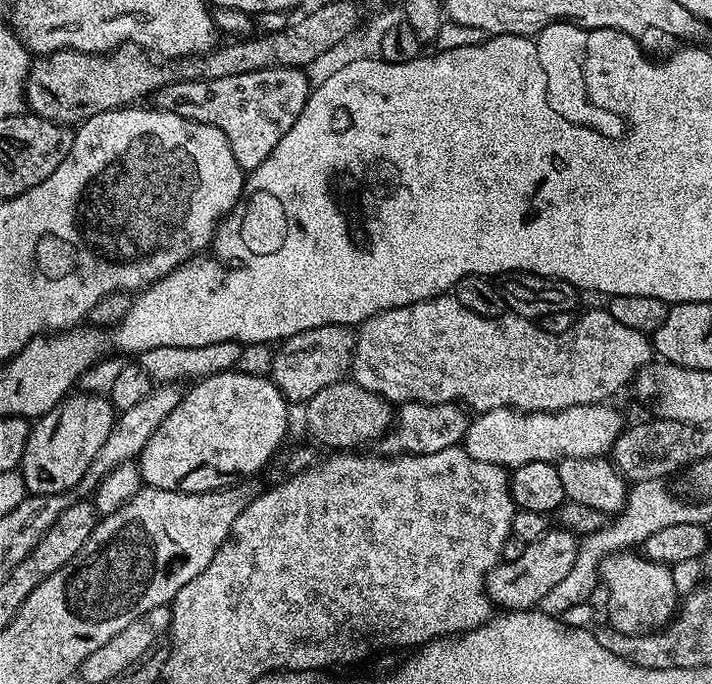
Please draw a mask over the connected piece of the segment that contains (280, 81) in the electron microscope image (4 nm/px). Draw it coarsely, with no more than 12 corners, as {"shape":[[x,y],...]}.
{"shape":[[302,68],[238,74],[220,112],[240,168],[266,162],[308,101]]}

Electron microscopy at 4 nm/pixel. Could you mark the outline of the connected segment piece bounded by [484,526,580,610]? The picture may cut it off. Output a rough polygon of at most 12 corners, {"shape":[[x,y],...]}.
{"shape":[[553,527],[484,577],[500,610],[532,610],[566,578],[577,533]]}

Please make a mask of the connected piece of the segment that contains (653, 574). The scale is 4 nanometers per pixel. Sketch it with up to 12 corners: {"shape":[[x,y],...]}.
{"shape":[[628,550],[604,559],[607,623],[648,635],[680,600],[667,565]]}

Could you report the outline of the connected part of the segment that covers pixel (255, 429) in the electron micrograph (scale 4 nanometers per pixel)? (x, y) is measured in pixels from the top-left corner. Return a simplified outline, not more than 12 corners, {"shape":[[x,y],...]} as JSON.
{"shape":[[268,376],[197,379],[141,481],[217,492],[262,471],[290,404]]}

